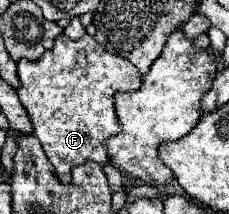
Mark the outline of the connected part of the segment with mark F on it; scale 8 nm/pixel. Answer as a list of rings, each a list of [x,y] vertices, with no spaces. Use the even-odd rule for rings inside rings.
[[[60,34],[56,38],[54,48],[44,52],[40,60],[20,60],[18,76],[22,88],[18,88],[16,94],[20,96],[22,106],[30,114],[30,120],[34,124],[34,136],[38,136],[48,160],[54,164],[60,182],[70,184],[70,170],[76,164],[96,160],[100,166],[106,166],[110,162],[104,144],[108,138],[120,134],[122,130],[118,124],[118,116],[114,112],[114,92],[140,88],[142,76],[136,66],[132,66],[128,60],[116,54],[106,52],[90,34],[84,34],[80,40],[70,40],[68,36]]]

